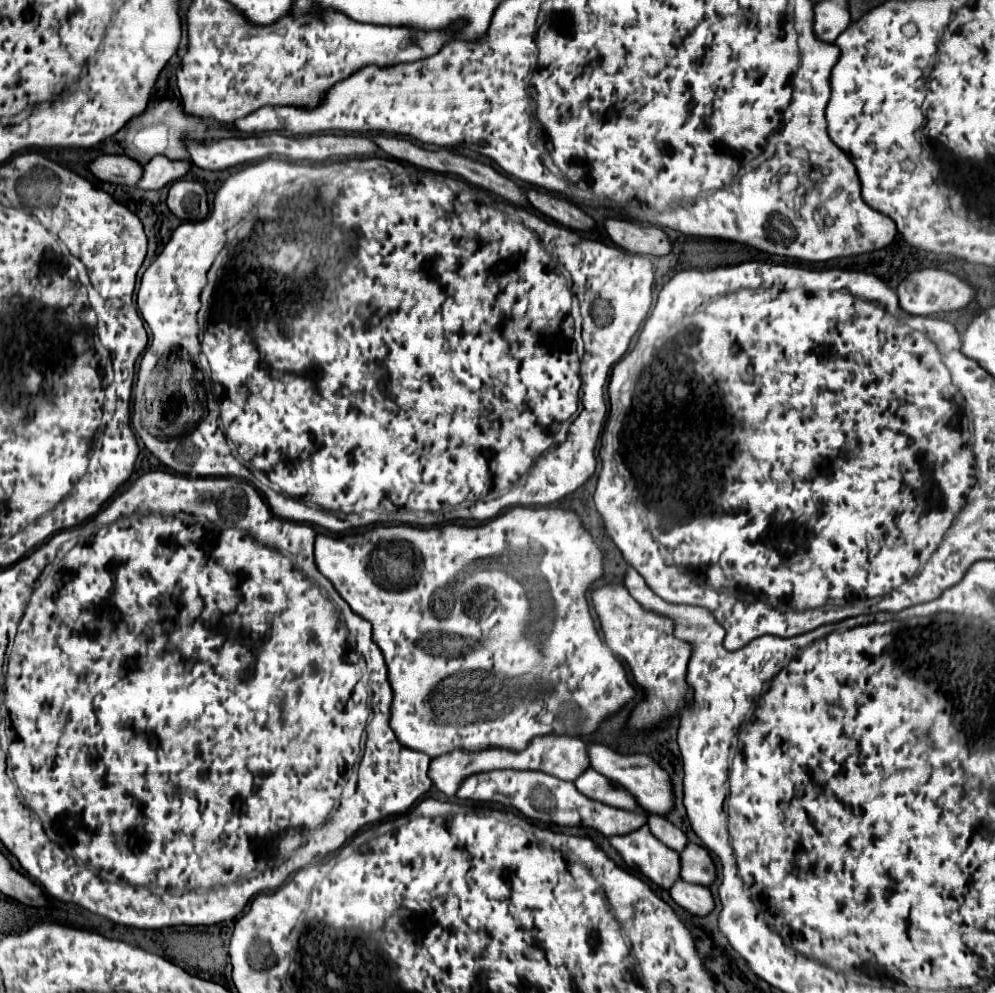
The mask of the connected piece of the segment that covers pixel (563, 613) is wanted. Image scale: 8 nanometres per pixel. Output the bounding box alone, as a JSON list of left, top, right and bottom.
[315,506,635,758]

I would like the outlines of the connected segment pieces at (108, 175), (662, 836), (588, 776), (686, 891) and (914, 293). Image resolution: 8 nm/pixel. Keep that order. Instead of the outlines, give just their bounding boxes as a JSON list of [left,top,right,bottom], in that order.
[[87,154,143,186],[647,814,687,852],[573,768,637,810],[669,880,713,916],[897,268,975,316]]

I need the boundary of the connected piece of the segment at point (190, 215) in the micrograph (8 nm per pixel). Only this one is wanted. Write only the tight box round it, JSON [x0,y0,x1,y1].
[167,180,209,222]

